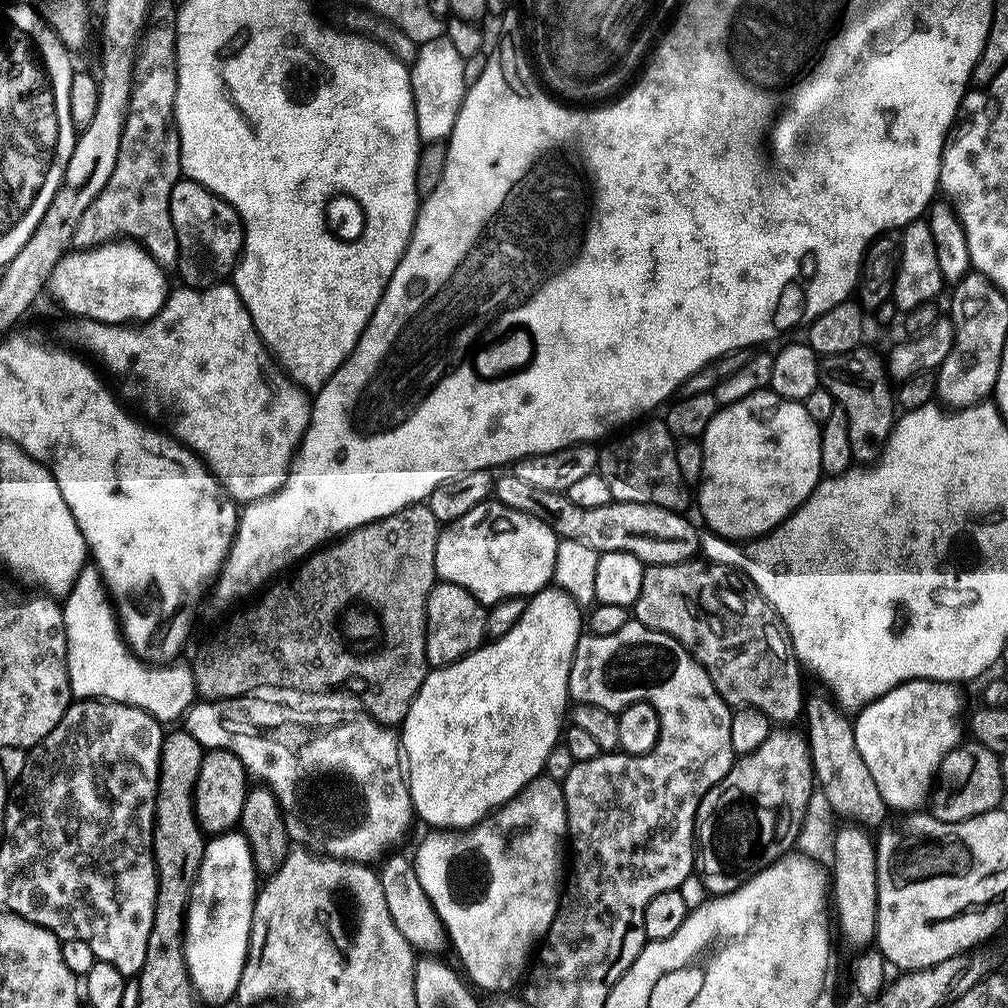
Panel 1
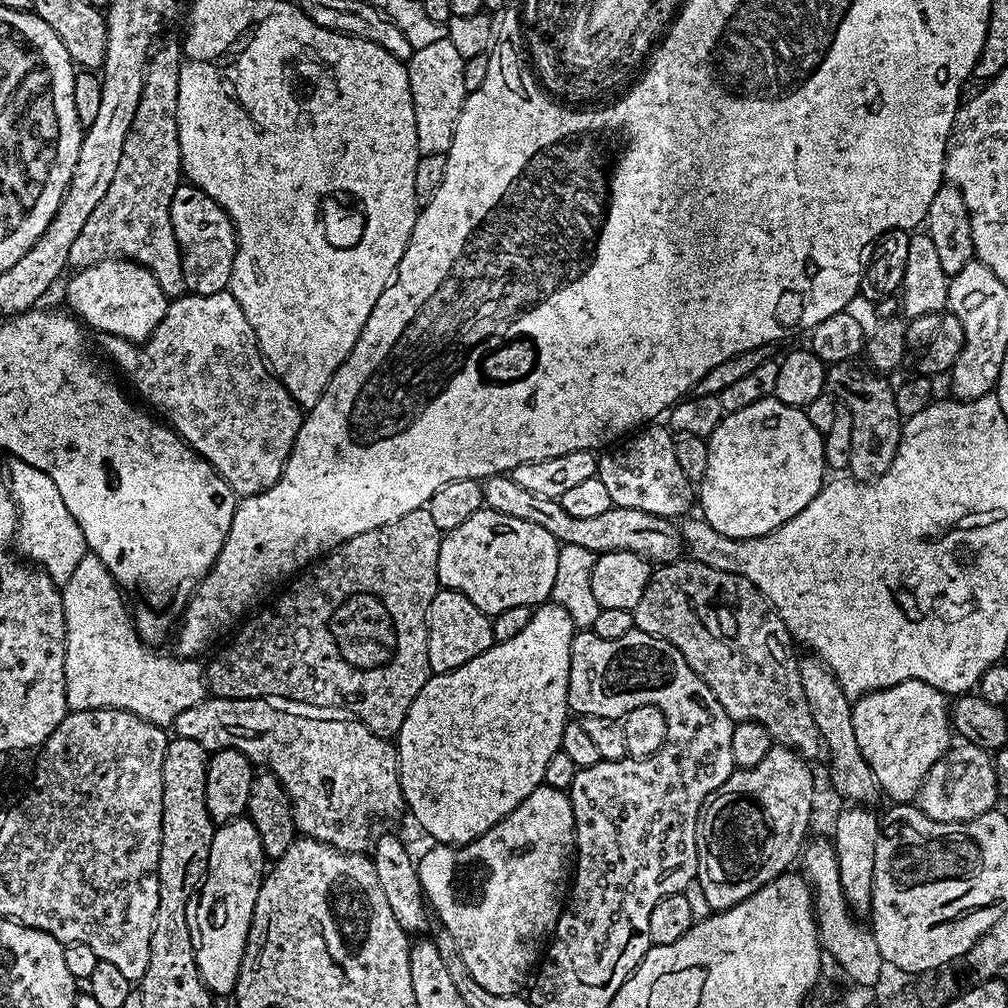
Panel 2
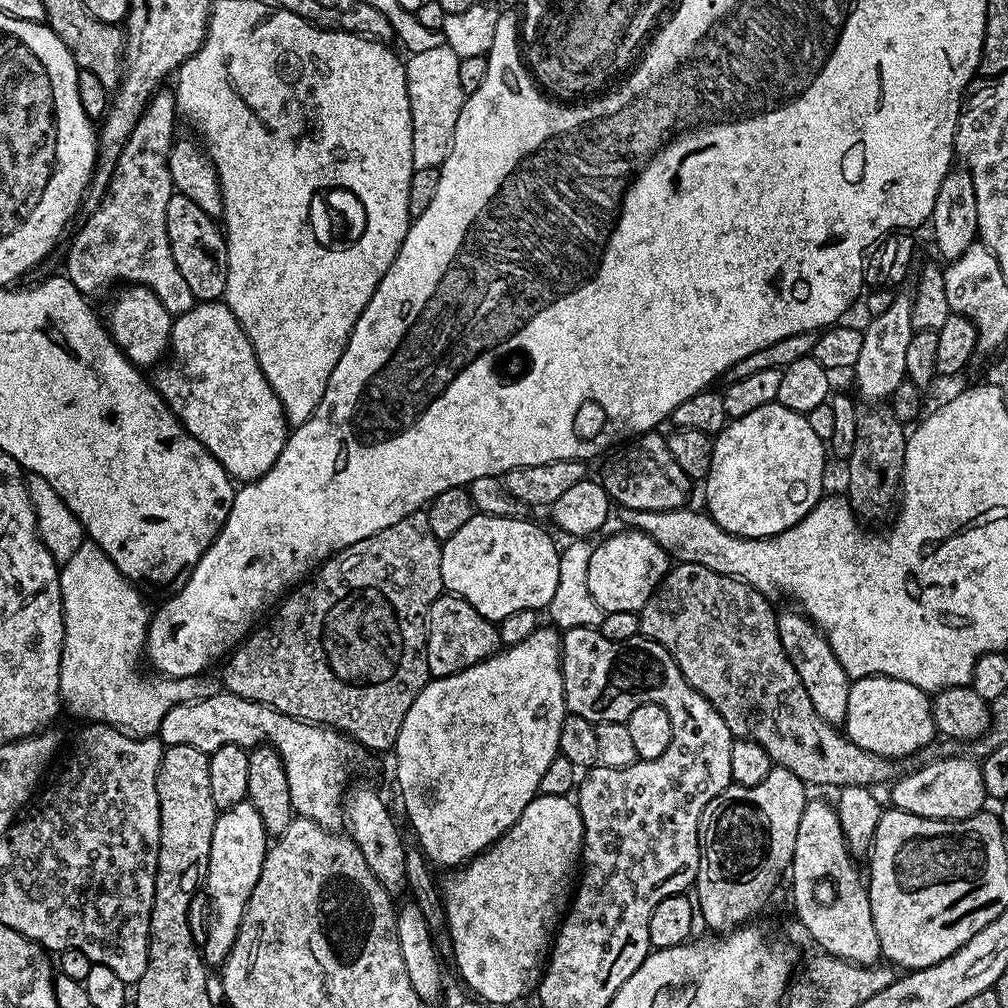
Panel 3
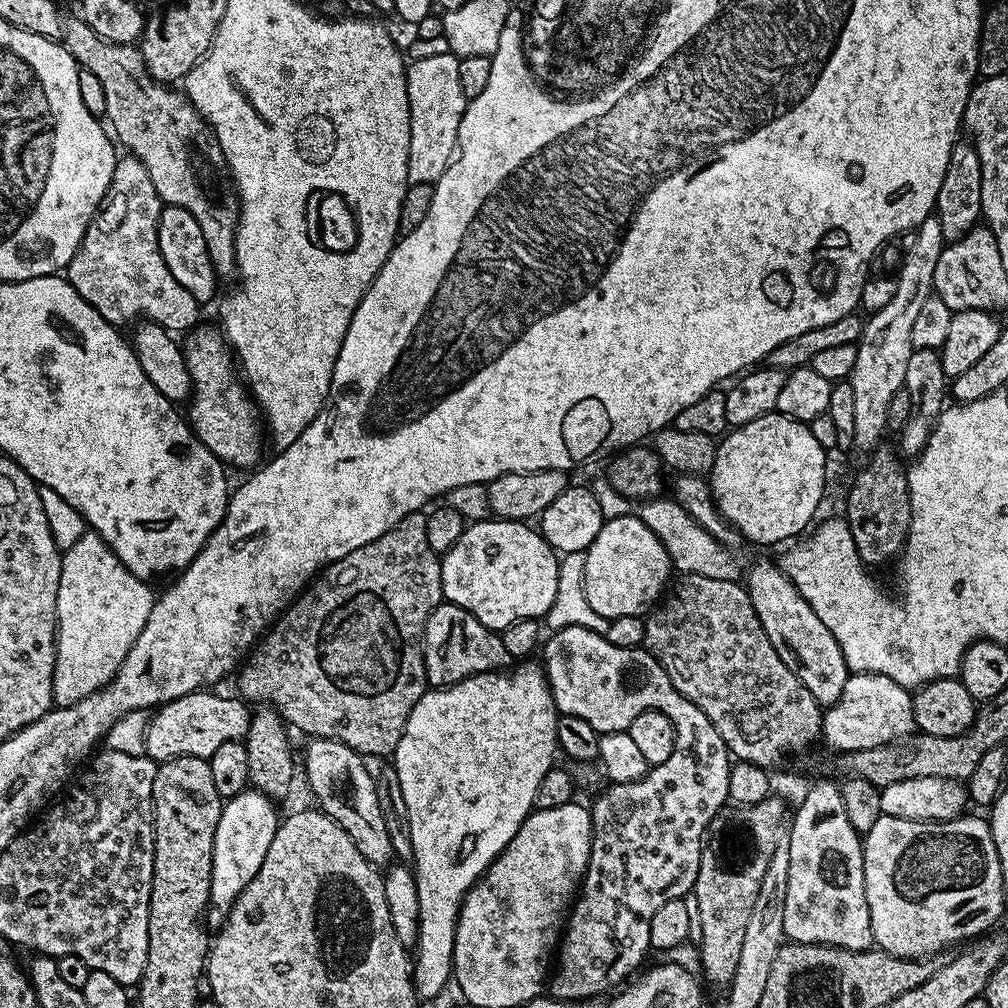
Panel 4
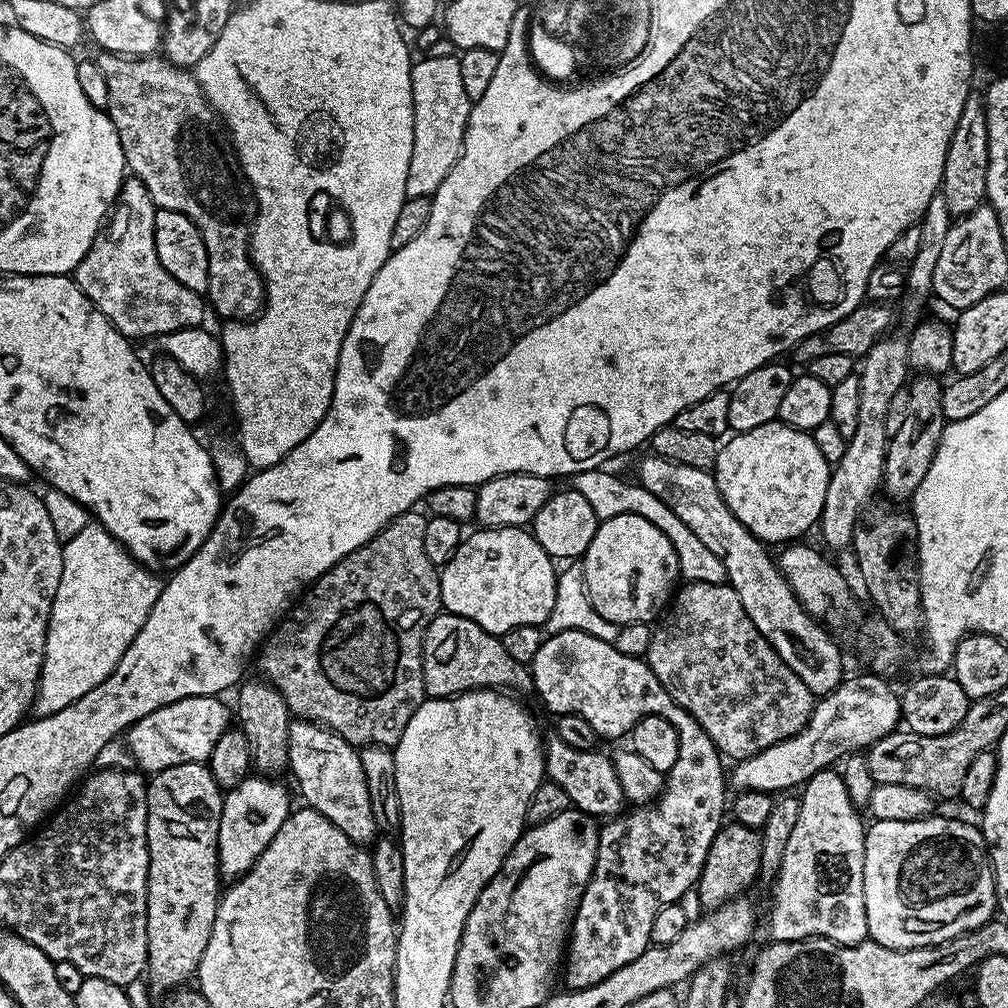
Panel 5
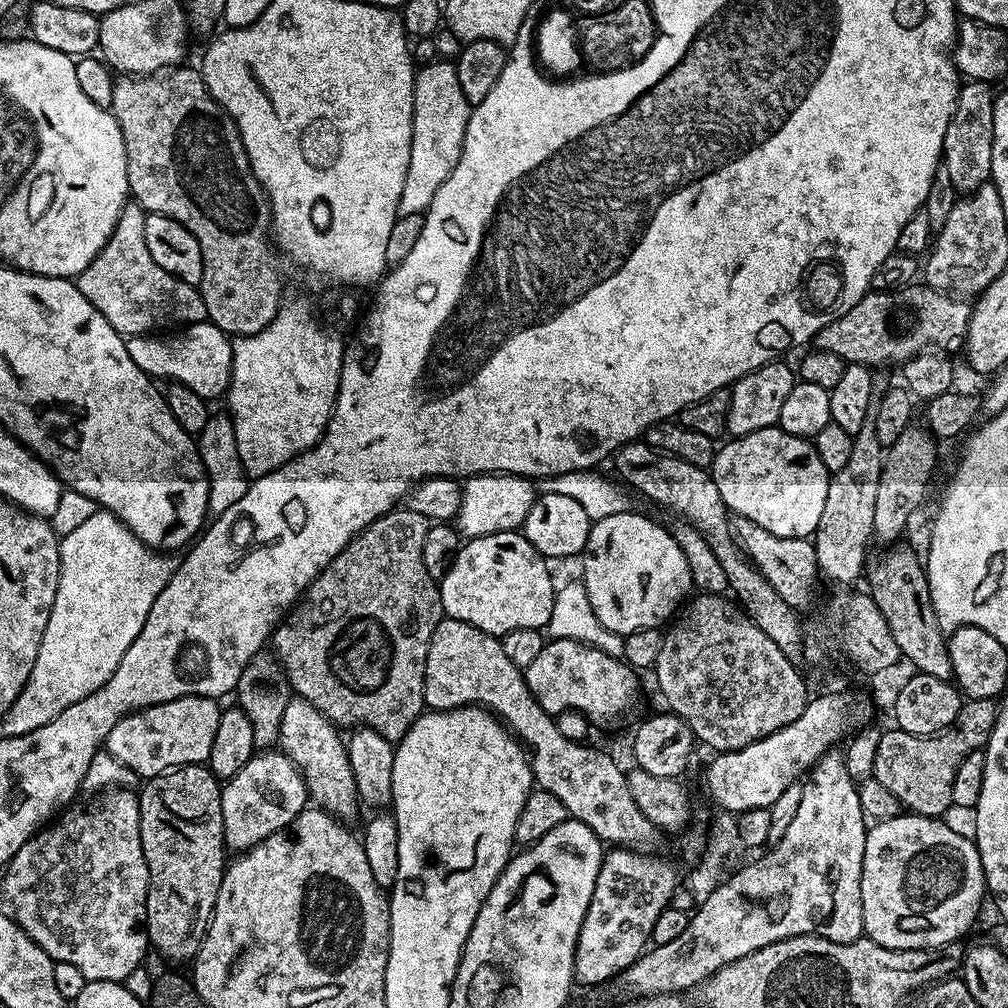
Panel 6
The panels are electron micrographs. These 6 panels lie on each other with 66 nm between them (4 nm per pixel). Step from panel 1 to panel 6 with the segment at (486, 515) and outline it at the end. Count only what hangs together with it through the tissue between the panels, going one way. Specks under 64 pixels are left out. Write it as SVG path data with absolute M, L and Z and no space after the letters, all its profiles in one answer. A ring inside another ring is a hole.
M519 531L473 536L467 542L461 543L443 578L438 582L444 616L466 622L497 638L503 638L510 630L519 628L543 629L550 622L550 610L554 610L556 597L548 564L549 561L538 550L534 550L534 546L530 546L528 539Z

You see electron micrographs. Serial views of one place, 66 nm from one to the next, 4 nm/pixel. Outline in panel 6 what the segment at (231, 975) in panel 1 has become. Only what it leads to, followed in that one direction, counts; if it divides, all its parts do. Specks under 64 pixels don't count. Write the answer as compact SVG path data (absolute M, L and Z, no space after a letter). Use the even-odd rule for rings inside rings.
M264 750L254 754L242 770L221 787L222 820L224 822L224 842L229 849L247 850L261 844L267 836L275 836L284 831L303 813L310 797L304 784L304 775L296 769L296 763L279 750Z

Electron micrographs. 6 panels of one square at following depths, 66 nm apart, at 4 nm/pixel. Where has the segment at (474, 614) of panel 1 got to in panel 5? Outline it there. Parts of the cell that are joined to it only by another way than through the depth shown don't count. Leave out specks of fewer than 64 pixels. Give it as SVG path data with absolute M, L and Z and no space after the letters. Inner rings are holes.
M441 611L434 617L424 635L424 690L429 697L457 696L478 688L516 690L532 688L532 677L525 665L506 654L503 639L482 630L478 622L453 612Z

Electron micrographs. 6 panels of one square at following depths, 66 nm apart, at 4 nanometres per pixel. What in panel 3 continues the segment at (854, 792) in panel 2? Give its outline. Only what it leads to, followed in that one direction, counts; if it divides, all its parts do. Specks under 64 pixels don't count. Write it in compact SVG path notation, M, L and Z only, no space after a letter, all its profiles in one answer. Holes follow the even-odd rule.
M803 611L780 612L776 617L776 633L784 647L784 653L790 658L790 666L798 670L806 694L810 694L810 703L818 710L818 718L833 726L843 725L846 718L846 706L850 700L852 685L842 662L834 654L823 632L804 615Z

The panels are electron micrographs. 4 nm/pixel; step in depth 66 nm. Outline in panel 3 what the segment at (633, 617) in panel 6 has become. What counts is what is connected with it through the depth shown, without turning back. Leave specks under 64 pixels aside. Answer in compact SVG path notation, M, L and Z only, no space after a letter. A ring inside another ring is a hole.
M624 530L609 540L604 540L587 557L587 576L589 578L590 594L594 602L598 602L600 611L607 614L610 612L635 612L639 613L642 606L650 598L650 594L656 591L660 580L668 573L670 557L662 550L658 542L654 542L643 530Z

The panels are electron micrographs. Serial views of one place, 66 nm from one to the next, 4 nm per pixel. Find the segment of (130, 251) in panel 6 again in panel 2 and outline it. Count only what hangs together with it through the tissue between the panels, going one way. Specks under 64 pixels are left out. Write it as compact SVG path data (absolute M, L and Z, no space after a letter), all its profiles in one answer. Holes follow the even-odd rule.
M179 43L164 44L158 48L151 53L144 74L144 89L130 134L126 134L114 180L98 206L91 211L90 218L86 219L78 238L74 239L68 263L79 270L109 258L135 260L154 274L165 296L175 298L186 292L180 251L170 218L174 190L182 183L178 138L180 123L176 117L182 48Z

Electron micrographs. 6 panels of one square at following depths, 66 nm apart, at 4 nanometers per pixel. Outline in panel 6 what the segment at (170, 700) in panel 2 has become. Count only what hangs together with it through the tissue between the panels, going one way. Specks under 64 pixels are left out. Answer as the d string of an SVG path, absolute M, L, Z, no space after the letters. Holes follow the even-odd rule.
M98 510L90 514L78 530L70 530L70 534L59 537L59 541L60 577L54 606L50 610L50 622L46 622L28 684L12 703L12 709L3 721L5 736L19 736L21 732L34 730L62 714L66 706L98 691L112 677L114 670L118 670L118 662L122 662L122 654L130 650L134 638L142 634L142 626L146 626L146 618L150 618L150 606L154 606L158 594L162 594L176 572L178 560L175 555L147 548L112 512Z

